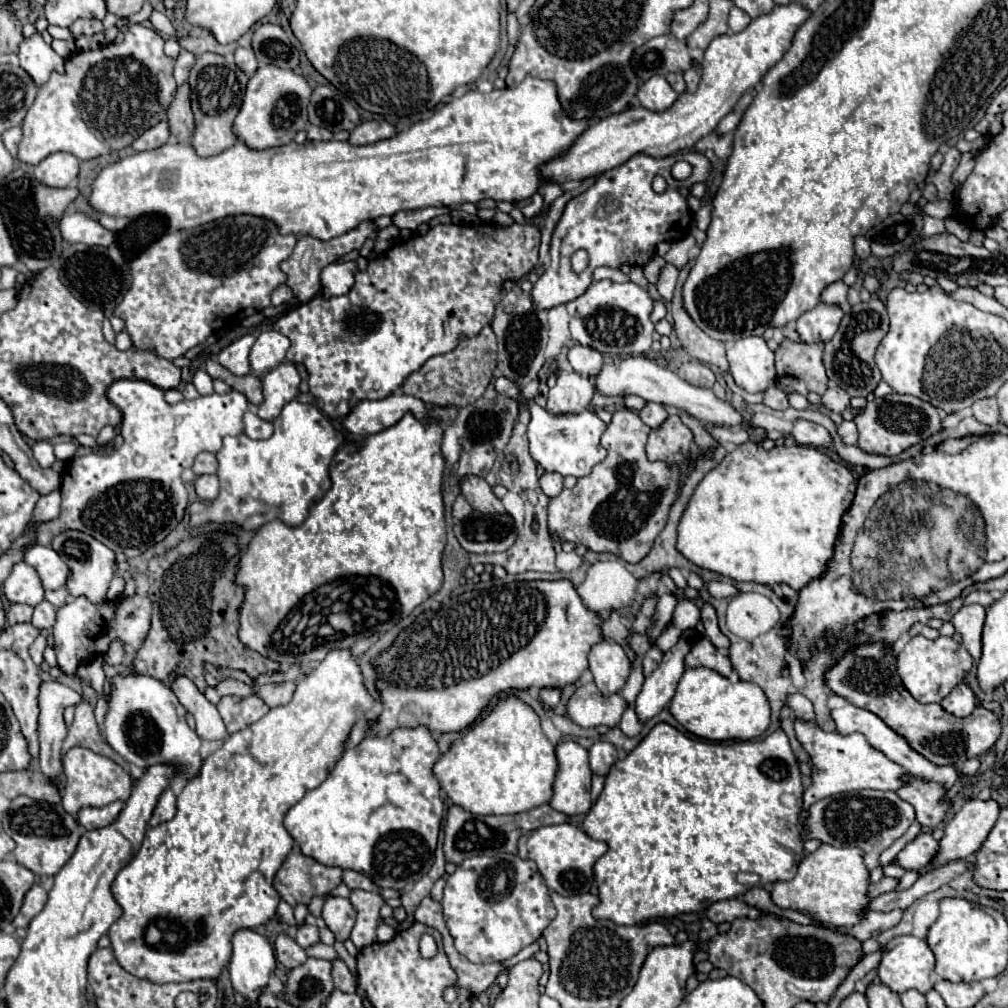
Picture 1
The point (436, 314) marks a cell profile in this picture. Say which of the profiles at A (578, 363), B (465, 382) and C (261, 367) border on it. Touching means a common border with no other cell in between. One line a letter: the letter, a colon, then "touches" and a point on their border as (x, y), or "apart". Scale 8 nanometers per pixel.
A: apart
B: touches (445, 352)
C: touches (286, 336)

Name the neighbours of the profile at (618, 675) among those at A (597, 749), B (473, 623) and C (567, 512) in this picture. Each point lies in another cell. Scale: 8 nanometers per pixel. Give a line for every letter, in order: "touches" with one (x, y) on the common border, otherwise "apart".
A: apart
B: touches (589, 652)
C: apart

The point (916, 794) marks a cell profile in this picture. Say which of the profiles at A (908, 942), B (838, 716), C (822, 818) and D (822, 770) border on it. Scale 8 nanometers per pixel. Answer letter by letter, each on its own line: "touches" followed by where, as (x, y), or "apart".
A: apart
B: touches (926, 779)
C: touches (907, 802)
D: touches (901, 782)

